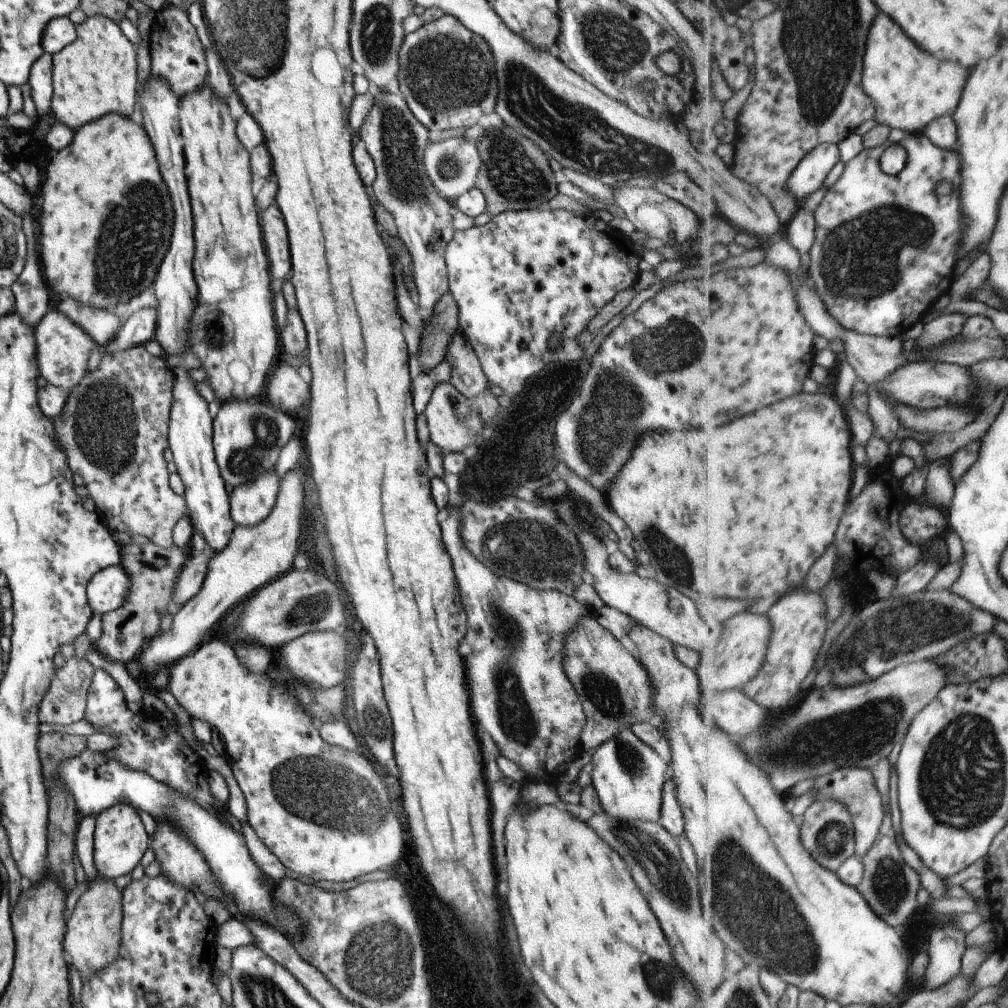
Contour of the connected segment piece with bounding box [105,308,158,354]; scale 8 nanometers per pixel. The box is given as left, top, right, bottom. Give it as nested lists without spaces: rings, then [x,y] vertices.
[[[142,308],[122,324],[115,340],[105,348],[106,353],[118,353],[154,339],[158,323],[157,308]]]

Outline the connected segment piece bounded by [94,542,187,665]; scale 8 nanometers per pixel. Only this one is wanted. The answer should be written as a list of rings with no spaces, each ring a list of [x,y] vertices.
[[[131,542],[120,546],[121,565],[131,581],[131,590],[124,606],[103,616],[103,632],[94,643],[94,648],[108,660],[131,663],[138,658],[146,642],[158,635],[160,628],[160,610],[166,610],[171,616],[179,609],[171,602],[171,595],[179,573],[187,561],[187,554],[177,546],[161,548],[152,542],[137,544]]]

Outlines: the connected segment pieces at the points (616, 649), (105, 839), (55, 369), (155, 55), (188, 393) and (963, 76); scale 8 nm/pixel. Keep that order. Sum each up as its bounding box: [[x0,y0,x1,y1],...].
[[563,615,656,751],[93,803,150,879],[34,310,94,394],[148,5,208,100],[169,370,236,553],[863,14,968,135]]

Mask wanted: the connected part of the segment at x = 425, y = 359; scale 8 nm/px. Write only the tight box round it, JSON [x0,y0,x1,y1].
[418,294,459,372]

